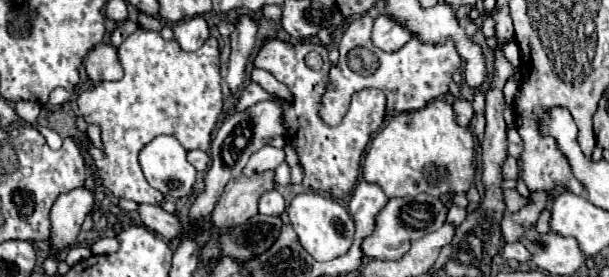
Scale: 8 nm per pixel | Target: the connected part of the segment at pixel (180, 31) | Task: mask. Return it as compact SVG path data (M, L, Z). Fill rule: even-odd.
M202 16L180 20L174 26L174 36L182 50L198 50L208 38L208 24Z

